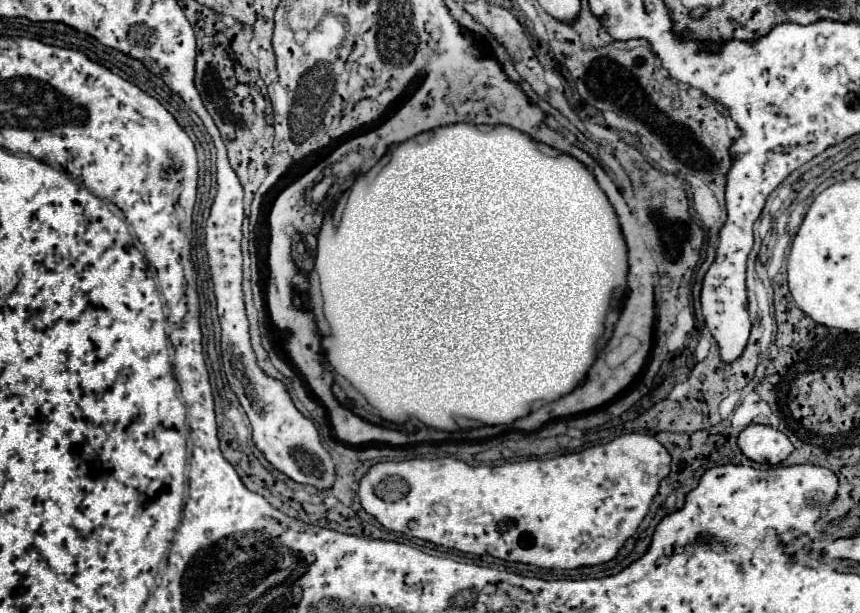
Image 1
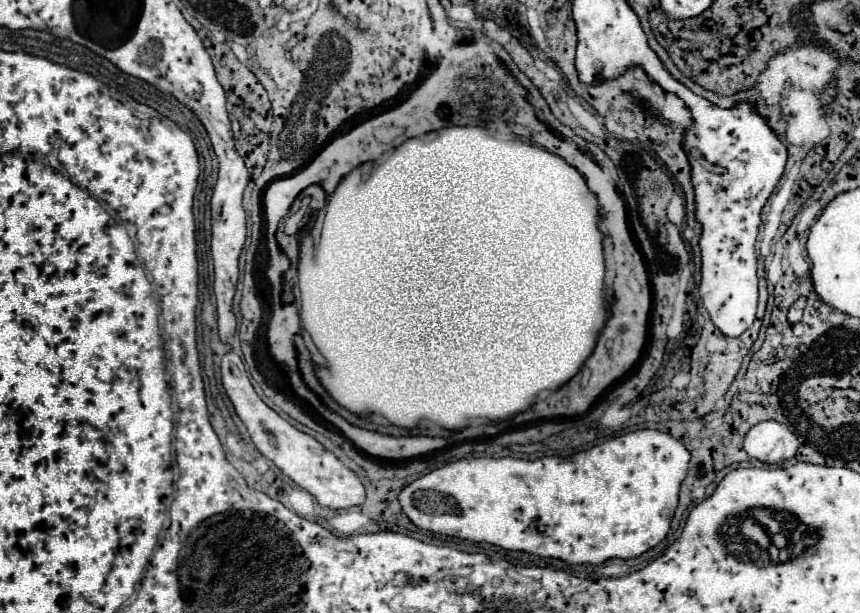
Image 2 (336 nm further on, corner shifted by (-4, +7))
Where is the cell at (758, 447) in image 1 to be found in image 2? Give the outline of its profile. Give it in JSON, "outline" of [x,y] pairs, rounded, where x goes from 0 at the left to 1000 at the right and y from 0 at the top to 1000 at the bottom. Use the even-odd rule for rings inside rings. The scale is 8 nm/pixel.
{"outline":[[[902,685],[874,695],[865,715],[865,734],[872,747],[891,757],[909,757],[928,734],[928,715]]]}

